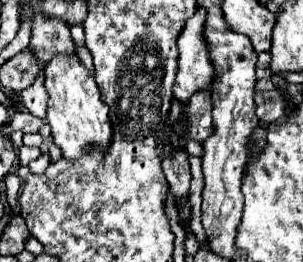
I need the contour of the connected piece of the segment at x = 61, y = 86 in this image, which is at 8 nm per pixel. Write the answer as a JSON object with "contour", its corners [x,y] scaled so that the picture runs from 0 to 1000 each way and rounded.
{"contour":[[[182,214],[149,260],[149,336],[162,351],[155,466],[168,481],[175,550],[208,580],[208,603],[254,611],[287,588],[294,557],[353,573],[366,550],[373,489],[360,458],[360,405],[333,382],[314,298],[274,260],[254,214]]]}

